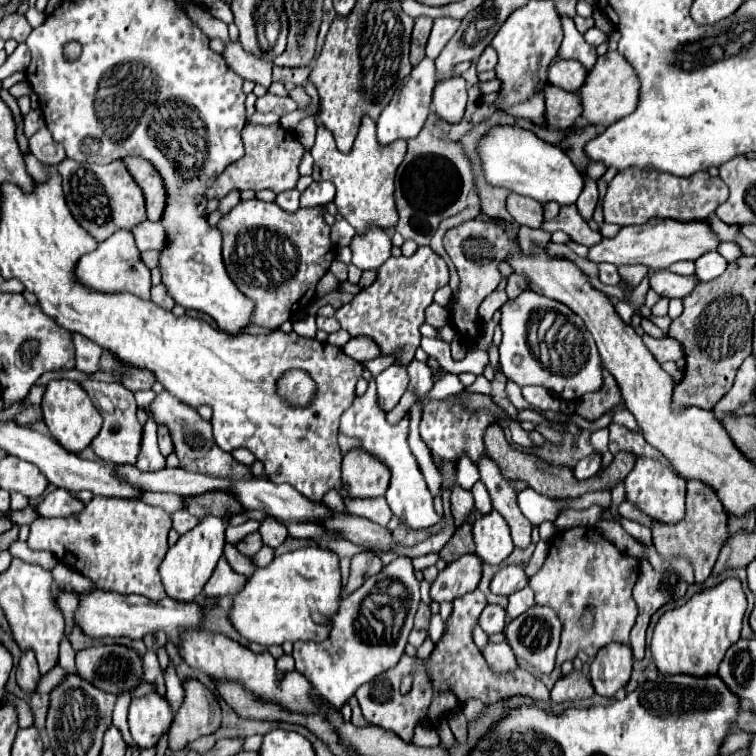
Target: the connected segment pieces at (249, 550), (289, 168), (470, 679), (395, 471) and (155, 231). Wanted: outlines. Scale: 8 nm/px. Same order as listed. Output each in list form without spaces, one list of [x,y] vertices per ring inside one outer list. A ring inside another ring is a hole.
[[[254,532],[254,534],[248,534],[244,540],[240,540],[236,546],[238,546],[238,550],[240,550],[244,556],[250,556],[250,558],[252,558],[252,556],[260,550],[262,538],[260,538],[258,532]]]
[[[246,124],[242,130],[242,140],[246,154],[238,160],[232,162],[232,166],[226,166],[224,172],[214,180],[214,184],[208,190],[208,198],[224,198],[230,190],[262,190],[262,188],[272,188],[276,194],[296,188],[296,182],[300,178],[298,174],[298,164],[304,154],[304,146],[298,142],[298,136],[290,130],[284,130],[282,126],[256,126],[256,124]]]
[[[480,590],[456,598],[452,602],[452,614],[444,622],[444,634],[426,660],[404,654],[392,670],[386,670],[372,682],[360,686],[356,690],[356,698],[366,722],[380,724],[386,730],[396,732],[402,740],[412,740],[414,728],[418,724],[428,724],[434,728],[444,714],[460,710],[464,702],[472,698],[478,698],[484,704],[494,704],[512,696],[528,696],[536,702],[546,702],[550,698],[550,690],[532,672],[518,668],[508,674],[492,674],[492,670],[488,668],[482,652],[472,640],[472,630],[478,624],[478,618],[486,604],[486,596]],[[406,674],[412,676],[412,688],[408,694],[402,694],[400,684]]]
[[[372,378],[368,392],[358,396],[358,400],[344,412],[342,434],[360,440],[360,448],[374,454],[378,460],[382,460],[388,466],[392,478],[390,478],[390,486],[386,492],[386,500],[388,500],[392,514],[396,514],[410,528],[428,528],[428,526],[436,524],[440,520],[440,516],[432,508],[432,494],[426,486],[426,480],[422,476],[422,470],[420,470],[416,458],[408,446],[410,412],[406,412],[406,416],[398,424],[390,424],[386,420],[386,414],[388,412],[380,410],[380,404],[376,402],[376,383],[375,378]]]
[[[146,220],[144,224],[138,224],[132,230],[134,238],[136,238],[136,246],[140,252],[144,250],[162,250],[166,244],[166,234],[160,222],[150,222]]]

